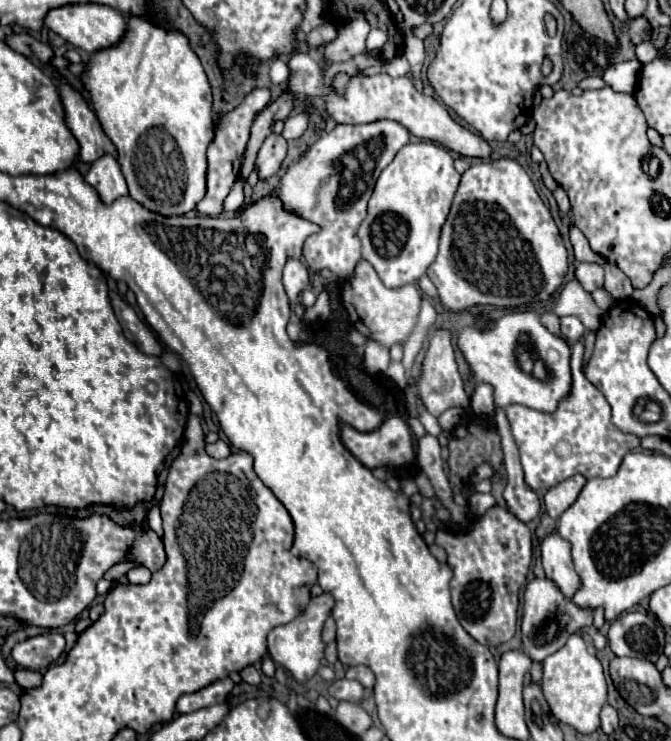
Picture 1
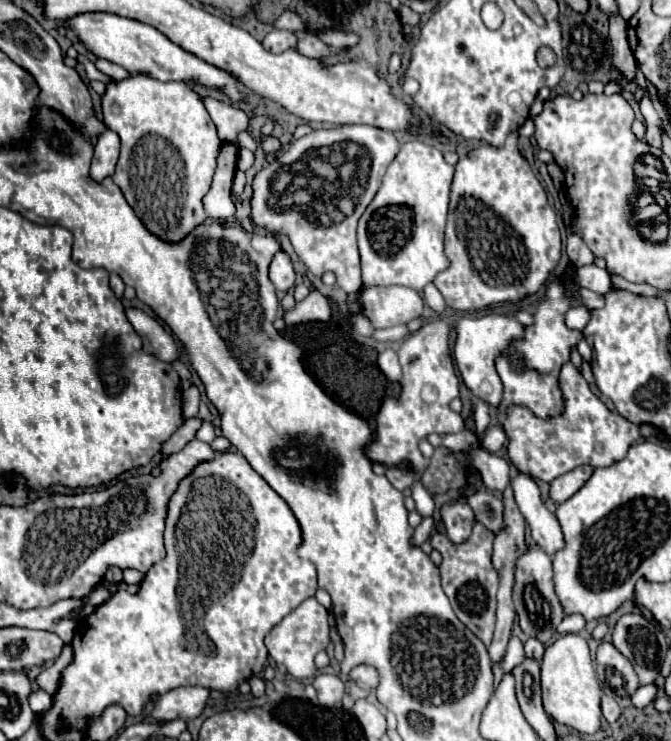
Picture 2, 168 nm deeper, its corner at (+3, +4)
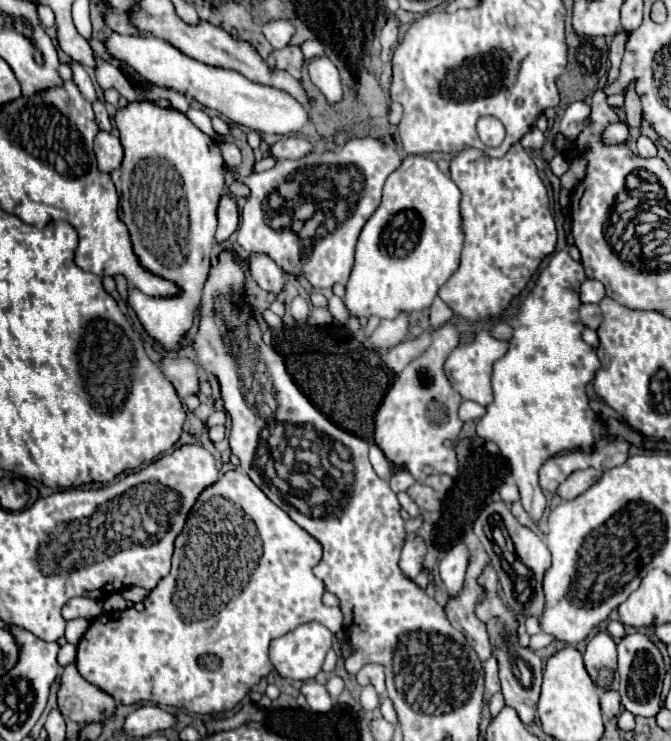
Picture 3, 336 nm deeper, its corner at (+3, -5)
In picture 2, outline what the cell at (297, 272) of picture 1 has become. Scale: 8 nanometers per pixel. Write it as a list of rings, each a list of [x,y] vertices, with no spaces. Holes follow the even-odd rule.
[[[279,251],[273,257],[273,263],[269,265],[269,279],[273,281],[273,285],[277,287],[277,291],[285,293],[287,289],[291,289],[295,285],[295,269],[293,269],[293,261],[289,257],[287,251]]]

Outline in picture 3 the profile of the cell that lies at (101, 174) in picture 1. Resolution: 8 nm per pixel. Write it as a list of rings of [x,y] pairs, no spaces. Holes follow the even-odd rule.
[[[99,130],[95,136],[95,156],[101,172],[113,172],[119,168],[123,160],[123,146],[119,142],[119,136]]]

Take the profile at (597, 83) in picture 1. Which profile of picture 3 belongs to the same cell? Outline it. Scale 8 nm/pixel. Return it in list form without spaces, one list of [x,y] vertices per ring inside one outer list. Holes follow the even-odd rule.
[[[629,84],[629,92],[625,94],[625,114],[627,114],[627,128],[635,128],[641,124],[641,104],[637,96],[633,96],[633,84]]]

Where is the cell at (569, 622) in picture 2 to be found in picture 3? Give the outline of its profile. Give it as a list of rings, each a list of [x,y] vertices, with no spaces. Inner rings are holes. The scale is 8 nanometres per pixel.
[[[539,632],[539,634],[531,636],[529,648],[531,648],[531,650],[541,650],[541,648],[545,648],[545,646],[547,646],[547,644],[551,644],[551,642],[553,642],[553,638],[551,638],[549,634],[545,634],[545,632]]]

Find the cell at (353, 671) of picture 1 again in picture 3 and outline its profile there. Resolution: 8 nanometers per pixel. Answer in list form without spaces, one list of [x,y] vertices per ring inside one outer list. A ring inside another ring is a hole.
[[[365,664],[365,666],[359,670],[357,680],[359,680],[361,686],[373,684],[379,694],[385,692],[385,670],[383,670],[381,664]]]

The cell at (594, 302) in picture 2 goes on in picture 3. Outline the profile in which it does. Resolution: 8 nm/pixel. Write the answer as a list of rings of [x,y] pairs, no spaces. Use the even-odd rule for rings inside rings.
[[[581,304],[579,308],[579,316],[581,316],[581,322],[587,326],[587,328],[599,328],[603,316],[601,316],[601,310],[597,304]]]

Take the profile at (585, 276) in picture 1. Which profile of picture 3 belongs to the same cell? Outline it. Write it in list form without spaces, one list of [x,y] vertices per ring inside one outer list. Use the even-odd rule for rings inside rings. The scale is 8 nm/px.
[[[585,280],[581,284],[581,300],[583,302],[593,302],[599,304],[605,298],[605,288],[601,282],[597,280]]]

